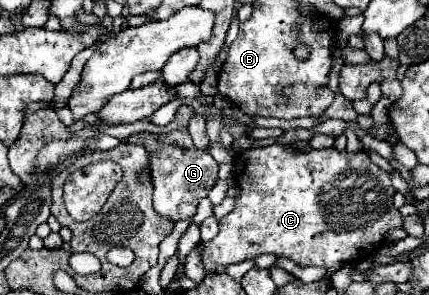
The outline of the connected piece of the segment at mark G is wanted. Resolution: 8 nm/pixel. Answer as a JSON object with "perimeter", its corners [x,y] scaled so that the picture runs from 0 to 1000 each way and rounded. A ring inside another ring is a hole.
{"perimeter":[[[394,444],[389,458],[361,458],[361,471],[375,485],[375,505],[361,519],[347,519],[347,553],[352,553],[352,607],[361,627],[357,654],[357,695],[361,715],[375,736],[417,749],[455,729],[464,675],[483,668],[492,634],[506,614],[506,580],[510,559],[506,546],[483,519],[469,512],[450,492],[445,458],[436,444]]]}

